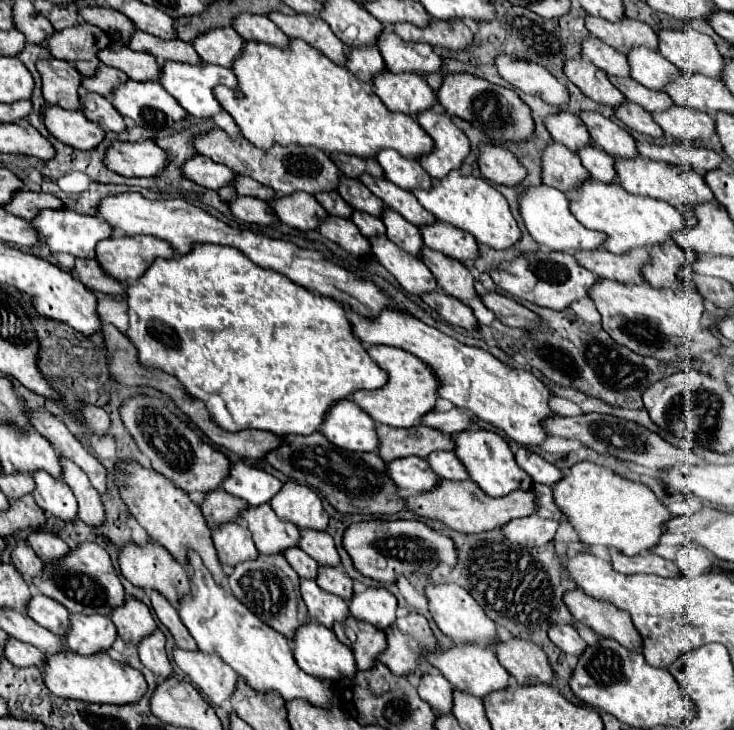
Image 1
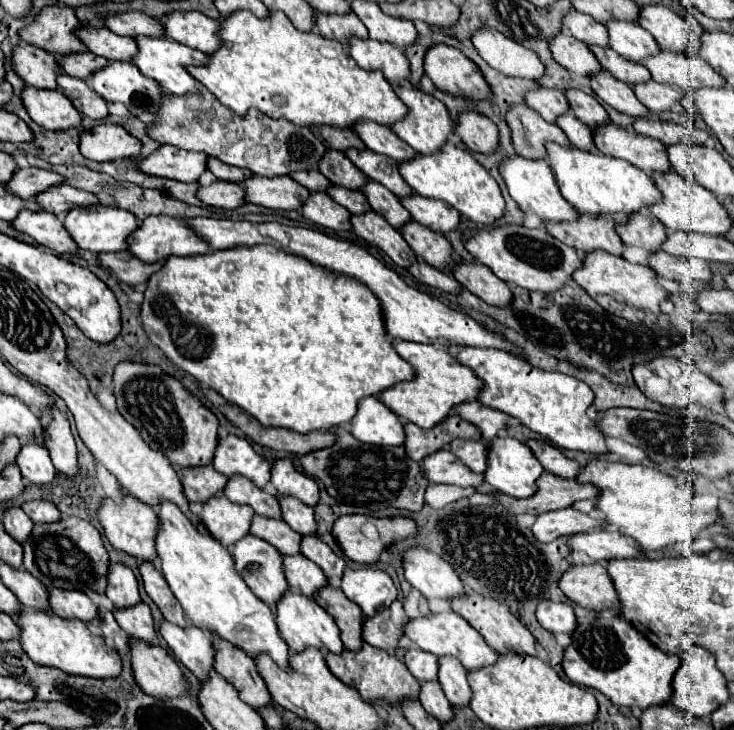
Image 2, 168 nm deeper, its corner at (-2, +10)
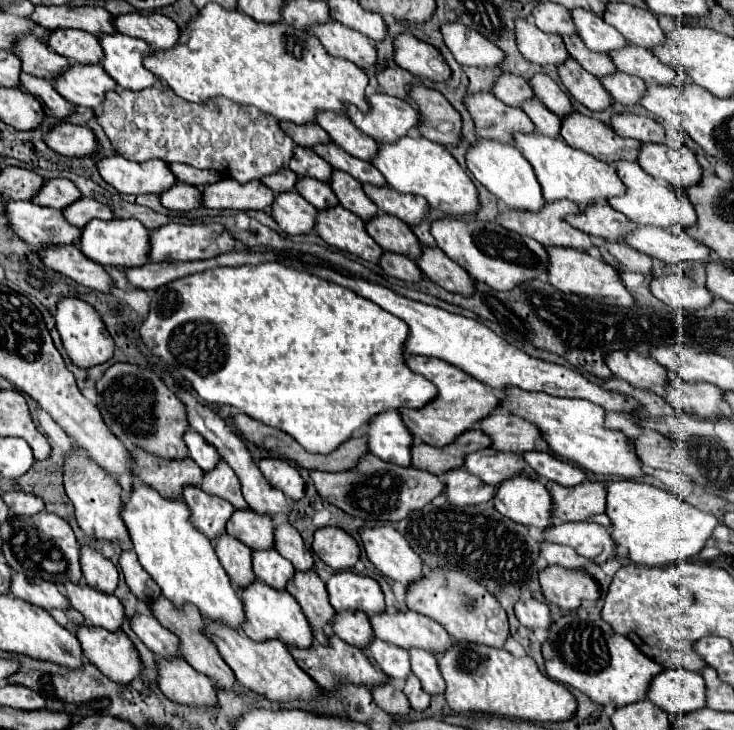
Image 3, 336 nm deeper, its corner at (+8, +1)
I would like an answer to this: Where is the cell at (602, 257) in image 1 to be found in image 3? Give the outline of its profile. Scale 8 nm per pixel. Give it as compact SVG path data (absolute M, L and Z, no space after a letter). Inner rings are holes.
M552 202L552 204L544 204L544 210L540 210L538 214L510 210L508 218L498 216L498 220L502 222L504 228L530 236L544 246L576 248L588 252L594 248L590 236L566 222L566 216L578 212L580 208L574 206L574 202Z

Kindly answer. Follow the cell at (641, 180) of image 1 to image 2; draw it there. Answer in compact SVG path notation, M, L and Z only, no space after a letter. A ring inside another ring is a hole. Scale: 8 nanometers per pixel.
M606 123L600 127L590 127L594 135L594 145L600 153L624 159L634 167L650 171L670 171L670 161L666 157L666 147L640 133L630 133L626 127Z

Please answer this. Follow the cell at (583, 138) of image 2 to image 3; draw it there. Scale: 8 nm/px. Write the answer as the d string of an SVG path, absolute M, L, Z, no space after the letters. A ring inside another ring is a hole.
M538 100L526 102L526 106L524 106L522 110L524 110L524 112L530 116L530 120L534 122L536 132L540 132L540 134L544 134L544 136L548 136L548 138L562 138L562 134L560 134L560 130L562 130L562 120L560 120L556 114L552 114L542 102L538 102Z

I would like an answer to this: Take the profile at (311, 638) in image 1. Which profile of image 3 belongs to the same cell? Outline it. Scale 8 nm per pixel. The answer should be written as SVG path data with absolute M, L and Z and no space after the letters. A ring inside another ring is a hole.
M256 580L246 590L242 590L242 602L246 610L246 624L242 628L246 636L254 642L280 640L294 648L310 648L314 644L314 632L310 628L310 622L304 616L300 604L288 592L268 588L264 582Z

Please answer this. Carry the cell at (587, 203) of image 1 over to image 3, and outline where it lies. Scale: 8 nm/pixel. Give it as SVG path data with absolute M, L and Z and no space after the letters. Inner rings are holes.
M516 134L514 142L516 148L524 154L524 158L532 164L546 202L570 200L580 208L586 208L592 204L604 204L612 196L626 194L626 186L618 178L616 168L612 164L590 158L590 154L582 154L580 150L570 148L564 140L546 138L542 134Z

